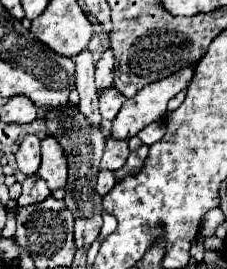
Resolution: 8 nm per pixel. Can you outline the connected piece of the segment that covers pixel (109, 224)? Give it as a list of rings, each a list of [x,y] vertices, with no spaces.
[[[102,210],[103,225],[99,233],[99,238],[105,240],[105,238],[113,233],[117,228],[117,220],[114,216],[109,214],[106,210]]]

